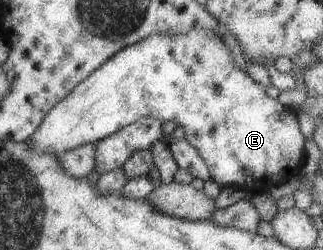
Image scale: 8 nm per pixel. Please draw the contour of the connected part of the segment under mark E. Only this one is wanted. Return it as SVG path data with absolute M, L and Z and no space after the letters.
M193 29L187 35L154 35L145 41L133 43L132 46L126 47L123 51L115 54L109 61L106 61L98 70L95 70L88 78L85 78L64 100L61 100L49 113L44 117L41 125L29 136L26 141L30 150L36 154L49 154L61 156L69 150L81 147L82 145L97 143L99 140L109 137L111 134L118 132L121 128L132 124L135 120L142 117L152 117L160 119L163 122L173 120L177 126L182 127L186 133L186 140L200 153L205 164L210 171L210 176L214 179L219 187L235 187L236 185L249 193L255 190L266 190L278 186L281 180L289 180L292 176L300 176L304 166L304 155L306 154L306 139L300 130L299 120L295 117L295 111L289 107L283 106L277 99L267 96L266 88L259 82L255 82L246 72L239 70L233 62L229 50L225 47L221 36L215 37L202 29Z

